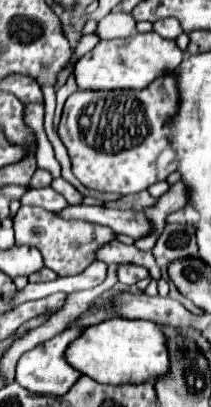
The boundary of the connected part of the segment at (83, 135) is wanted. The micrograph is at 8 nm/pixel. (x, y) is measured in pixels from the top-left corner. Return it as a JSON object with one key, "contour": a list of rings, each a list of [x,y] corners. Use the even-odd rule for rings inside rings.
{"contour":[[[173,74],[157,78],[155,82],[151,82],[151,86],[145,86],[143,90],[77,90],[75,94],[71,94],[65,102],[65,114],[57,132],[71,158],[71,170],[75,178],[87,188],[119,194],[135,194],[147,190],[155,182],[165,180],[171,172],[179,168],[179,158],[165,132],[167,122],[175,118],[175,110],[179,110],[179,88],[175,86]]]}

